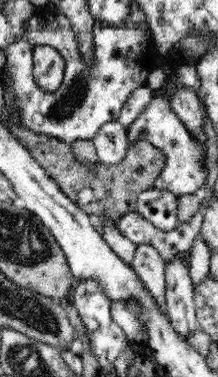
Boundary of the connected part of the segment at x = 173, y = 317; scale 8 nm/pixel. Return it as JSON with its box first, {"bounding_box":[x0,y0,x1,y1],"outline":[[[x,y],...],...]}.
{"bounding_box":[166,254,201,340],"outline":[[[179,254],[166,261],[166,306],[167,317],[173,328],[186,340],[201,328],[196,319],[196,306],[194,306],[194,286],[186,263],[188,256]]]}

